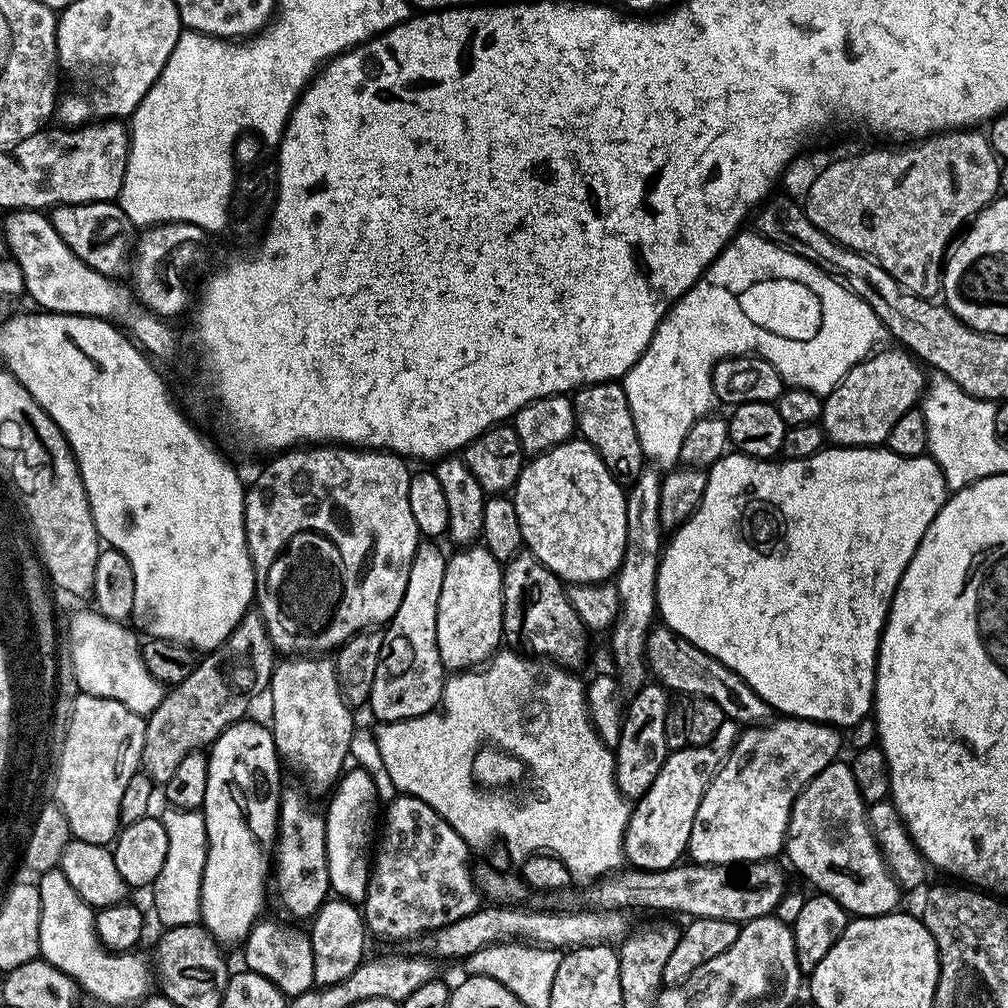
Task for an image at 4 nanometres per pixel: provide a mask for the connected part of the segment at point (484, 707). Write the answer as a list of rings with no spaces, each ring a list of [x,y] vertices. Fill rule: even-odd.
[[[500,650],[492,657],[490,663],[483,670],[465,670],[449,675],[444,681],[444,694],[440,697],[438,707],[421,716],[415,716],[409,720],[398,720],[395,722],[380,722],[376,728],[376,752],[380,755],[380,764],[388,775],[390,783],[396,787],[397,793],[405,796],[413,796],[426,806],[430,806],[438,813],[451,828],[457,829],[464,843],[469,849],[484,848],[496,835],[501,832],[508,839],[508,844],[519,854],[532,854],[537,850],[543,850],[549,854],[555,854],[566,867],[573,870],[584,868],[588,864],[589,881],[596,882],[601,878],[615,873],[625,863],[624,858],[624,835],[630,815],[630,801],[623,796],[616,785],[616,758],[613,749],[602,742],[602,738],[596,733],[592,725],[592,714],[588,710],[588,694],[585,681],[579,680],[575,671],[561,668],[559,664],[553,664],[547,658],[529,658],[516,650]],[[487,740],[493,740],[505,753],[511,754],[523,763],[529,773],[540,776],[540,797],[537,800],[528,800],[521,808],[515,808],[512,804],[503,804],[500,800],[491,800],[488,796],[480,793],[476,780],[472,777],[472,763],[476,760],[476,751],[483,746]]]

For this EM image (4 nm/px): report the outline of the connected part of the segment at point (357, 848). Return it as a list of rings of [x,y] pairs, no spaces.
[[[364,768],[345,771],[342,779],[335,785],[331,793],[332,801],[326,807],[326,854],[328,855],[329,889],[339,899],[349,902],[363,902],[368,893],[368,877],[370,875],[370,849],[374,844],[372,831],[378,828],[378,808],[376,812],[376,780]]]

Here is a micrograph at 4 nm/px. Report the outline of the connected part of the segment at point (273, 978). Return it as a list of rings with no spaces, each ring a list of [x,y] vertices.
[[[267,918],[257,920],[242,945],[243,967],[254,974],[262,974],[262,978],[270,978],[270,982],[278,986],[278,990],[285,998],[293,998],[312,990],[316,984],[314,946],[311,935],[305,929],[303,932],[300,929],[303,927],[299,923],[288,923],[292,924],[283,924],[280,920],[267,920]]]

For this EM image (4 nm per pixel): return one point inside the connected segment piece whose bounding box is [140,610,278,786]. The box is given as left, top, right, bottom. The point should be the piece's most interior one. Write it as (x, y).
(192, 715)

